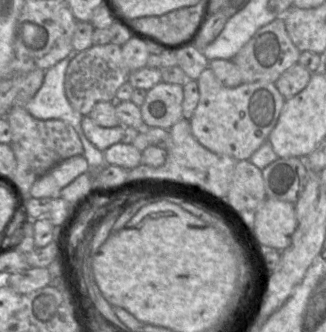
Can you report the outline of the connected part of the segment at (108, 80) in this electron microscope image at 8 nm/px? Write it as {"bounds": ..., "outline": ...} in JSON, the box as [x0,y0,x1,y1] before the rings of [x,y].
{"bounds":[64,44,130,115],"outline":[[[105,44],[91,46],[79,52],[69,63],[64,79],[65,95],[74,110],[87,115],[98,102],[116,101],[116,92],[127,82],[130,70],[123,58],[121,46]]]}

